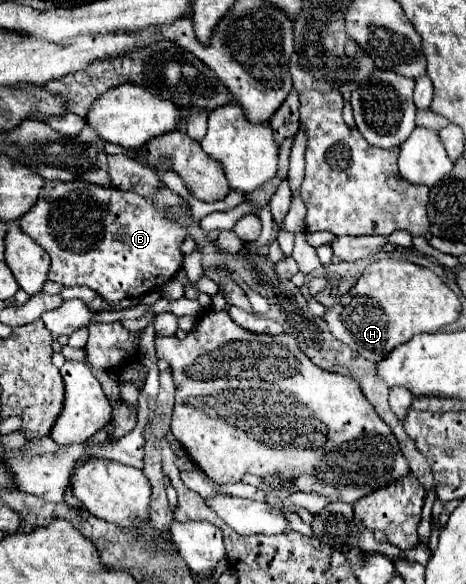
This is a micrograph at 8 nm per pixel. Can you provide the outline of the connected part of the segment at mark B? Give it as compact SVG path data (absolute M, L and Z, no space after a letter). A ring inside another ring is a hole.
M82 180L72 182L46 182L40 190L34 206L18 220L24 234L40 244L52 258L48 280L68 286L88 286L106 302L118 302L124 298L142 298L148 292L160 290L176 272L180 272L184 254L180 250L186 228L166 216L166 206L188 206L188 202L170 190L168 186L158 188L150 198L138 196L132 190L118 190L114 186L100 188Z

